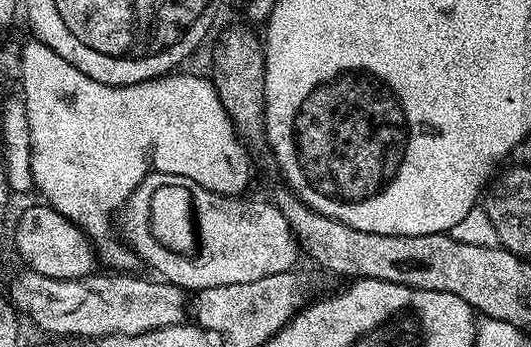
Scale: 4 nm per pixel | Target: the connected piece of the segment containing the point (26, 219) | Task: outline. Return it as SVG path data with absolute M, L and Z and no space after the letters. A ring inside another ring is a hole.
M47 203L32 205L16 221L16 253L25 261L27 268L50 279L82 279L97 272L96 249L86 234L70 219Z

